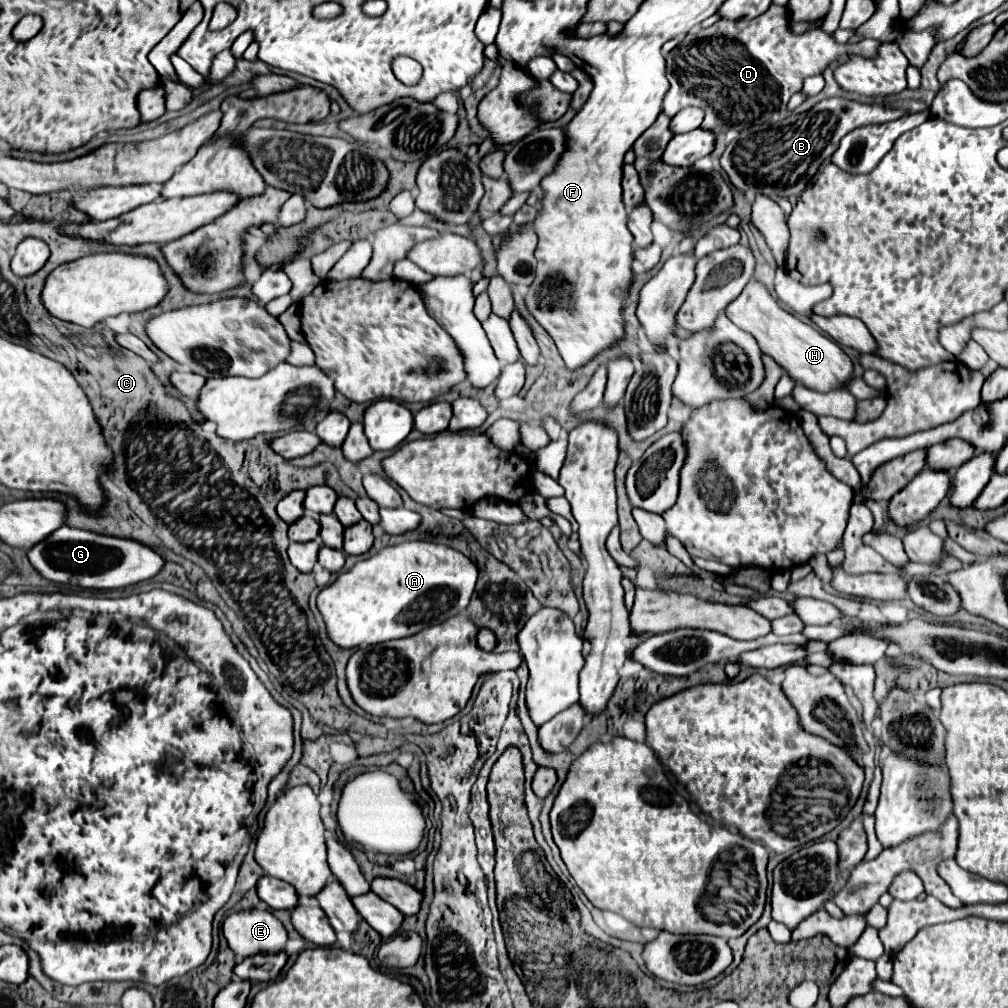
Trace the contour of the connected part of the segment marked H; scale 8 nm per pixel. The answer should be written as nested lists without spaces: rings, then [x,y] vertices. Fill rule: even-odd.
[[[760,281],[746,283],[744,291],[726,307],[726,317],[740,329],[752,333],[766,355],[770,355],[780,367],[784,367],[784,371],[794,381],[800,381],[810,389],[836,389],[842,387],[852,375],[852,361],[840,349],[840,345],[814,327],[802,323],[796,315],[784,311]]]

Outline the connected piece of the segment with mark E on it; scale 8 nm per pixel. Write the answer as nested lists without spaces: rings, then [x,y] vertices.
[[[246,909],[232,913],[222,925],[228,947],[238,957],[258,953],[280,953],[286,947],[288,933],[282,921],[270,909]]]

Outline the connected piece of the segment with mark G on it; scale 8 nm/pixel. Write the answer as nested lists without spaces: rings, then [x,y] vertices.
[[[74,527],[58,529],[52,537],[40,541],[40,545],[34,545],[32,551],[28,551],[28,559],[42,577],[54,583],[70,583],[88,589],[118,589],[134,585],[154,577],[164,567],[164,559],[140,541],[100,535]]]

